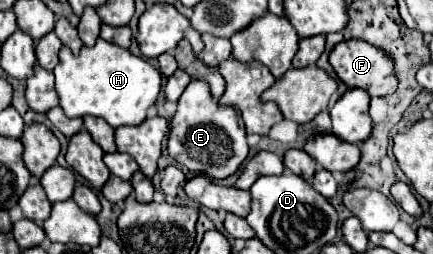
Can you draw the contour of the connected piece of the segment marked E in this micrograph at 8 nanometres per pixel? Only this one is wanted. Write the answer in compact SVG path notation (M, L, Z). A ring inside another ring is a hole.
M191 80L179 98L173 120L169 122L167 154L189 172L203 174L211 180L223 180L235 174L249 154L245 126L239 112L233 106L219 106L207 88L207 82Z

